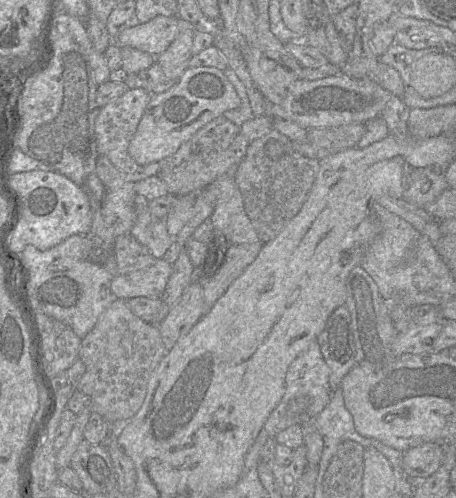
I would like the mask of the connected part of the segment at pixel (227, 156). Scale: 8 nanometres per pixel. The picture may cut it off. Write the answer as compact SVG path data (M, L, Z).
M204 113L196 120L202 120L204 124L188 140L183 142L173 154L158 162L159 168L156 176L166 185L167 193L175 196L196 194L204 187L210 185L218 176L230 173L244 158L248 141L263 136L270 129L273 129L271 118L268 115L252 116L240 124L242 126L241 129L231 120L215 113Z

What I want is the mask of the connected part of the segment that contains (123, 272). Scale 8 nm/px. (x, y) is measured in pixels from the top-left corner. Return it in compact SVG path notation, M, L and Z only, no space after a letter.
M130 233L118 236L112 246L116 272L110 290L114 297L125 301L136 297L160 298L171 275L172 265L164 258L154 257Z

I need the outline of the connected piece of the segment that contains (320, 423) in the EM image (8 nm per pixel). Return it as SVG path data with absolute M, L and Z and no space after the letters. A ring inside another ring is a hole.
M340 388L332 392L328 405L312 422L323 438L323 451L318 463L321 475L325 475L339 445L345 440L352 440L365 448L377 449L390 461L397 476L406 476L402 468L403 452L377 439L362 436L356 431L353 417L345 406Z

